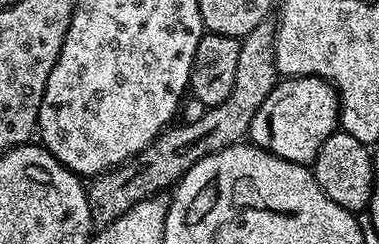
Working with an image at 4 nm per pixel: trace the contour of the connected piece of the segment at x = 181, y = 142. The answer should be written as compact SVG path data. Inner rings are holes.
M266 20L251 28L251 32L247 32L247 36L240 39L239 69L235 72L235 88L231 96L223 100L223 104L208 107L205 115L199 120L162 130L151 145L143 148L143 152L139 152L105 174L98 174L88 183L87 193L94 227L100 228L111 224L119 220L123 212L135 208L135 204L139 204L141 200L168 191L195 163L203 160L203 156L246 141L251 120L257 118L260 106L267 100L267 96L271 96L279 81L275 64L276 39L272 21Z

